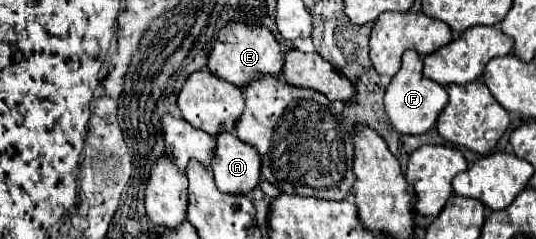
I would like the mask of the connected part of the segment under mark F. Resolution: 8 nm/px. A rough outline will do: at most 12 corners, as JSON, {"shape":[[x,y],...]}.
{"shape":[[406,50],[384,96],[402,134],[436,124],[446,88],[424,78],[420,54]]}

